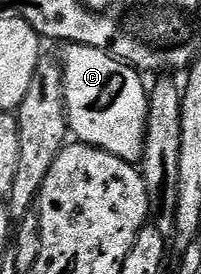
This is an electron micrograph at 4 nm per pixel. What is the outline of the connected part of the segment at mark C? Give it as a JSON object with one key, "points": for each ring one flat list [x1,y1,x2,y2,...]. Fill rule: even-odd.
{"points":[[67,44,65,50,67,53,61,56,61,63,70,135,78,143,92,144,138,165,143,158,143,139,147,133,149,88,143,85,144,77,102,48]]}

